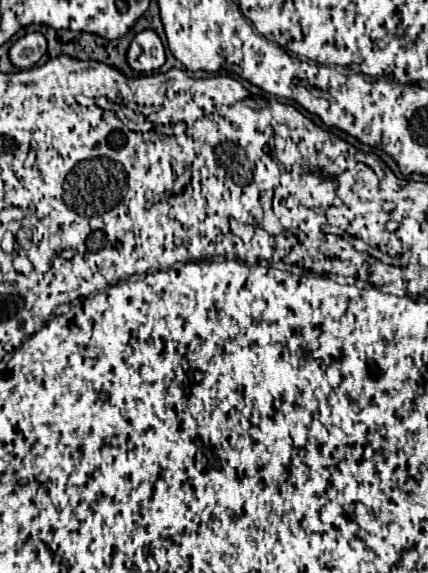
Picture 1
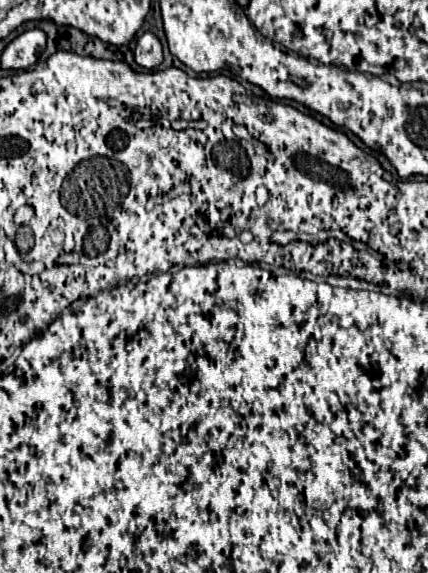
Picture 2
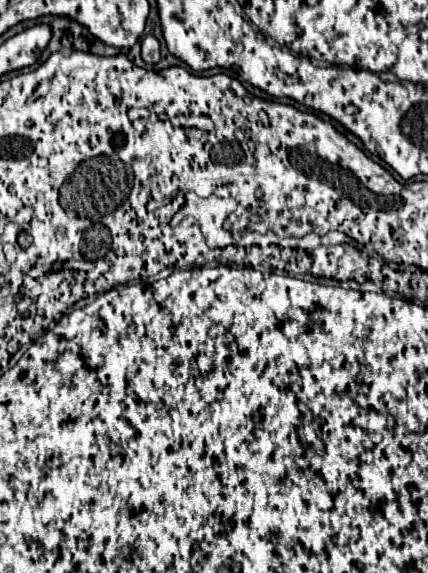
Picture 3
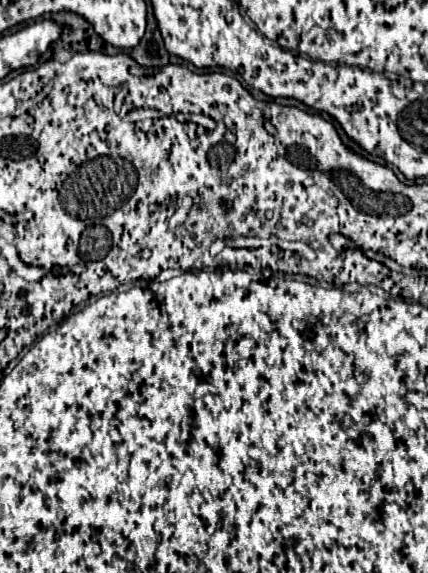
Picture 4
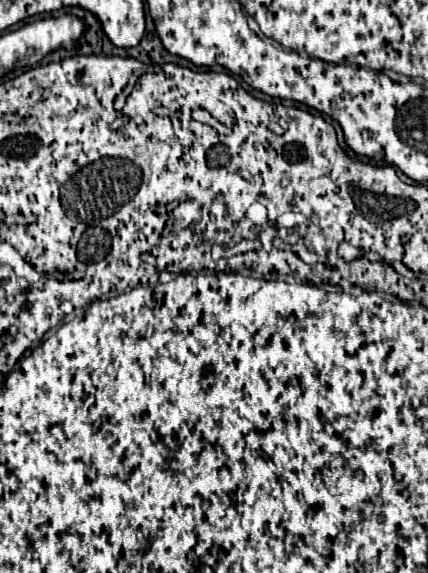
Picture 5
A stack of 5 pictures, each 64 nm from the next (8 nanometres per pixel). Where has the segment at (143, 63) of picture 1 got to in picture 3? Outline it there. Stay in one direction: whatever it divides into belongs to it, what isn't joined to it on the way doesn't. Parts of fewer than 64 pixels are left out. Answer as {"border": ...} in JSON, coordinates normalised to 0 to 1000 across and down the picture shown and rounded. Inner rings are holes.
{"border":[[[336,63],[332,66],[332,87],[327,87],[327,98],[341,112],[364,112],[374,105],[374,77],[360,63]]]}

